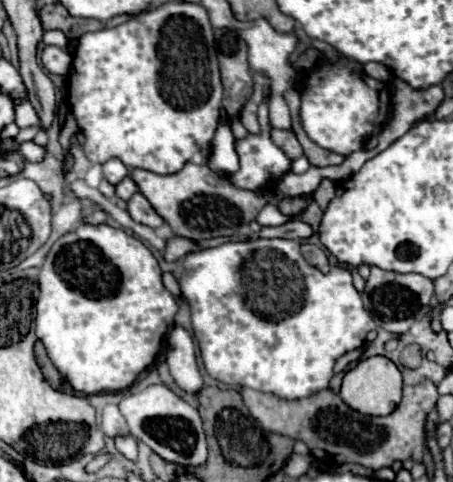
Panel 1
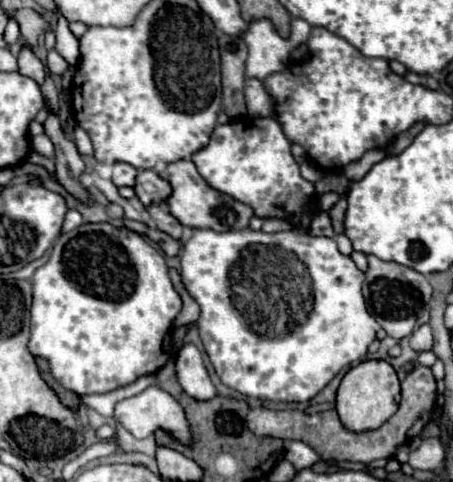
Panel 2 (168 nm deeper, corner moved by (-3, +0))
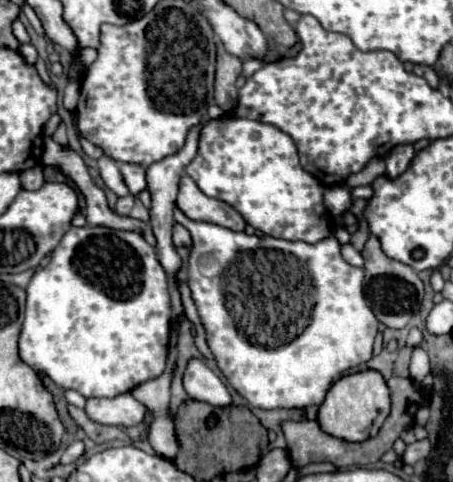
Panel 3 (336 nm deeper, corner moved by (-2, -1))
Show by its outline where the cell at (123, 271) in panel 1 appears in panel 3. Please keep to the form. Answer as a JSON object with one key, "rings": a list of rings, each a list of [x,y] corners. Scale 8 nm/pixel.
{"rings":[[[82,226],[70,228],[60,244],[54,248],[52,258],[46,266],[38,268],[26,288],[28,302],[26,302],[26,318],[20,334],[20,358],[38,372],[46,372],[60,388],[76,390],[86,398],[112,398],[122,392],[130,392],[134,386],[158,378],[164,372],[166,356],[168,356],[168,336],[170,336],[170,320],[172,320],[172,306],[170,306],[170,292],[168,292],[168,276],[162,264],[156,258],[154,248],[138,234],[138,232],[122,232],[112,230],[106,226]]]}

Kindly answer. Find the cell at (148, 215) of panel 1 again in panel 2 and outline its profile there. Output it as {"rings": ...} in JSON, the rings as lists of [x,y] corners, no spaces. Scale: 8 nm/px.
{"rings":[[[151,205],[151,207],[147,207],[149,209],[149,213],[151,213],[151,217],[155,219],[155,223],[157,223],[157,229],[161,229],[161,231],[165,231],[167,235],[171,235],[173,239],[181,239],[181,233],[183,233],[183,225],[169,213],[169,209],[167,207],[163,207],[163,205]]]}

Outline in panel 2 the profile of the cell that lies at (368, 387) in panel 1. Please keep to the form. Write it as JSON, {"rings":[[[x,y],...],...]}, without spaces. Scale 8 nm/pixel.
{"rings":[[[365,361],[353,367],[341,381],[335,397],[335,409],[349,431],[371,431],[381,427],[399,407],[401,387],[395,369],[387,361]]]}

